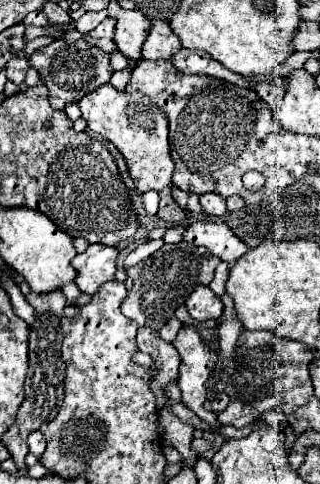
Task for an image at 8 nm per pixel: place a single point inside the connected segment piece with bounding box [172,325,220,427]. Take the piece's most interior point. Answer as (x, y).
(198, 359)

